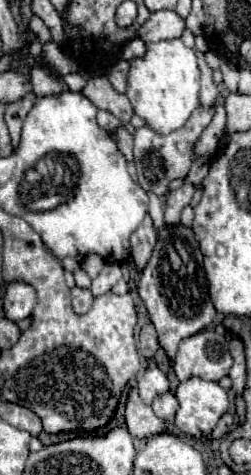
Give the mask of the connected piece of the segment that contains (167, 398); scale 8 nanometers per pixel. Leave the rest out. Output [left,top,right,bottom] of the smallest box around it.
[153,393,177,421]

